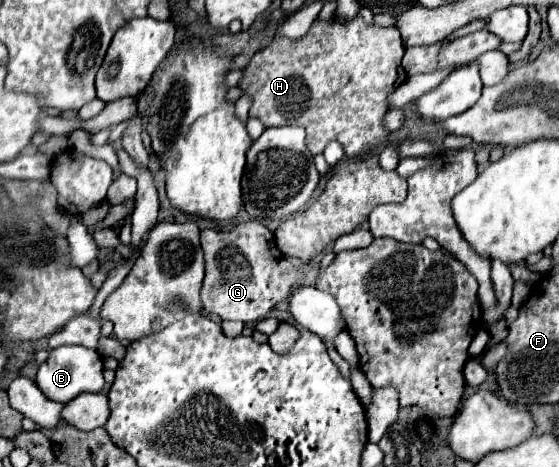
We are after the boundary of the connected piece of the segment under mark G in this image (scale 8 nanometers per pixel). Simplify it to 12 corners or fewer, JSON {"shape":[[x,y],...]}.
{"shape":[[259,220],[201,232],[203,310],[263,320],[305,278]]}

